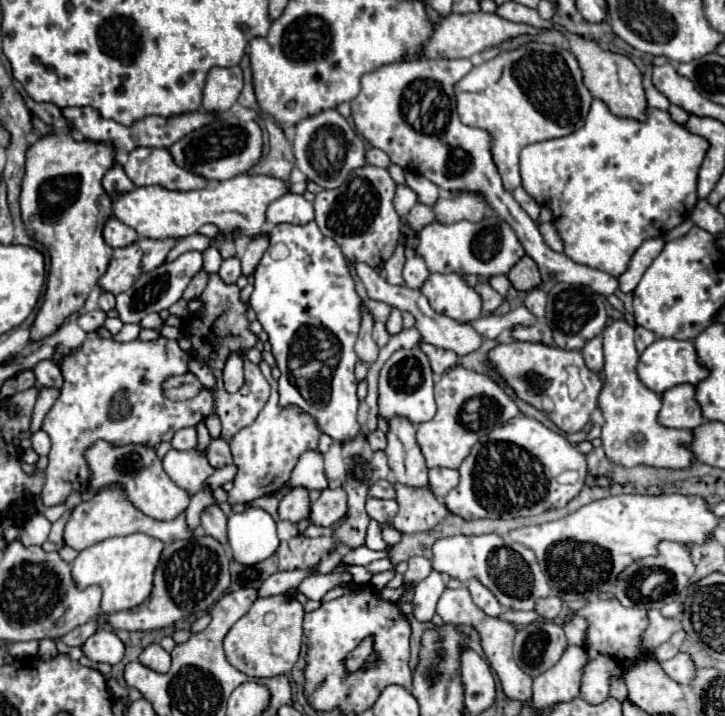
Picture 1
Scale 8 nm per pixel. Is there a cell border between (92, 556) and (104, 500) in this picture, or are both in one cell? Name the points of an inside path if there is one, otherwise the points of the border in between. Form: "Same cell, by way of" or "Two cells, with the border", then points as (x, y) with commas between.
Two cells, with the border (78, 552), (101, 541), (106, 541), (111, 537), (132, 535), (133, 533), (145, 533), (145, 535), (150, 535), (165, 544)

